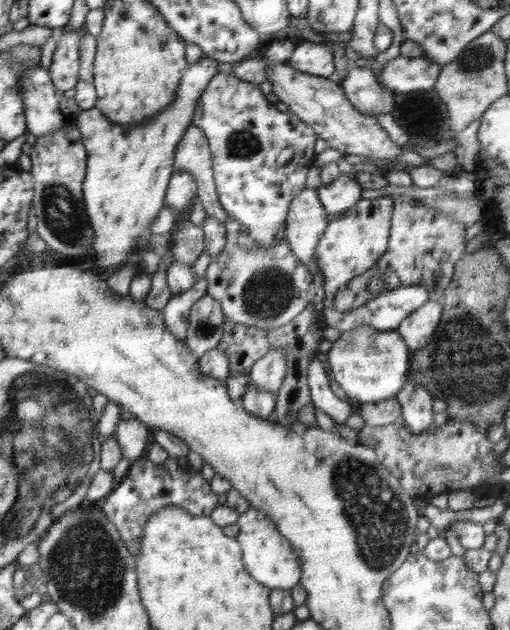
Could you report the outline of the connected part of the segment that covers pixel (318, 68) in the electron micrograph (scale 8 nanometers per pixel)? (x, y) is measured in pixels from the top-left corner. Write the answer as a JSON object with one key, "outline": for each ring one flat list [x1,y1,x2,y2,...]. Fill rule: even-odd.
{"outline":[[306,41,294,46,288,64,299,72,329,78,335,70,333,59,332,50,324,44]]}

